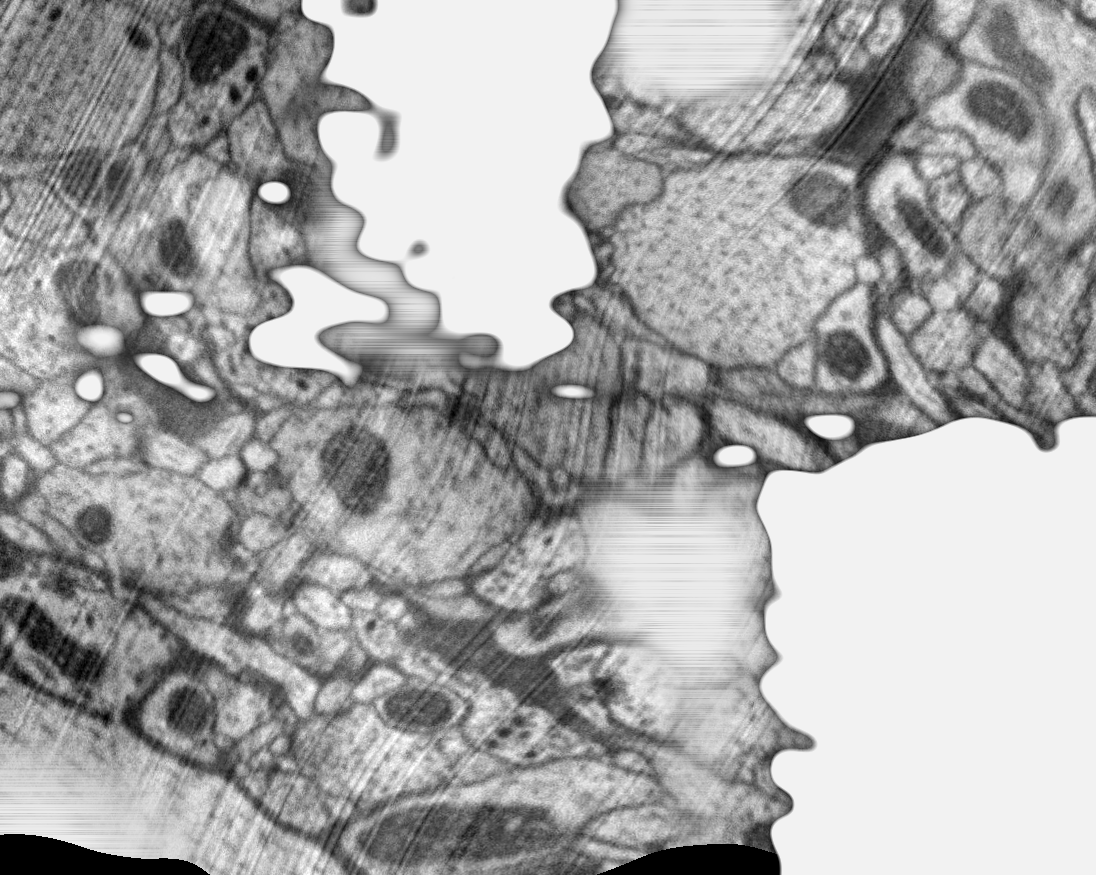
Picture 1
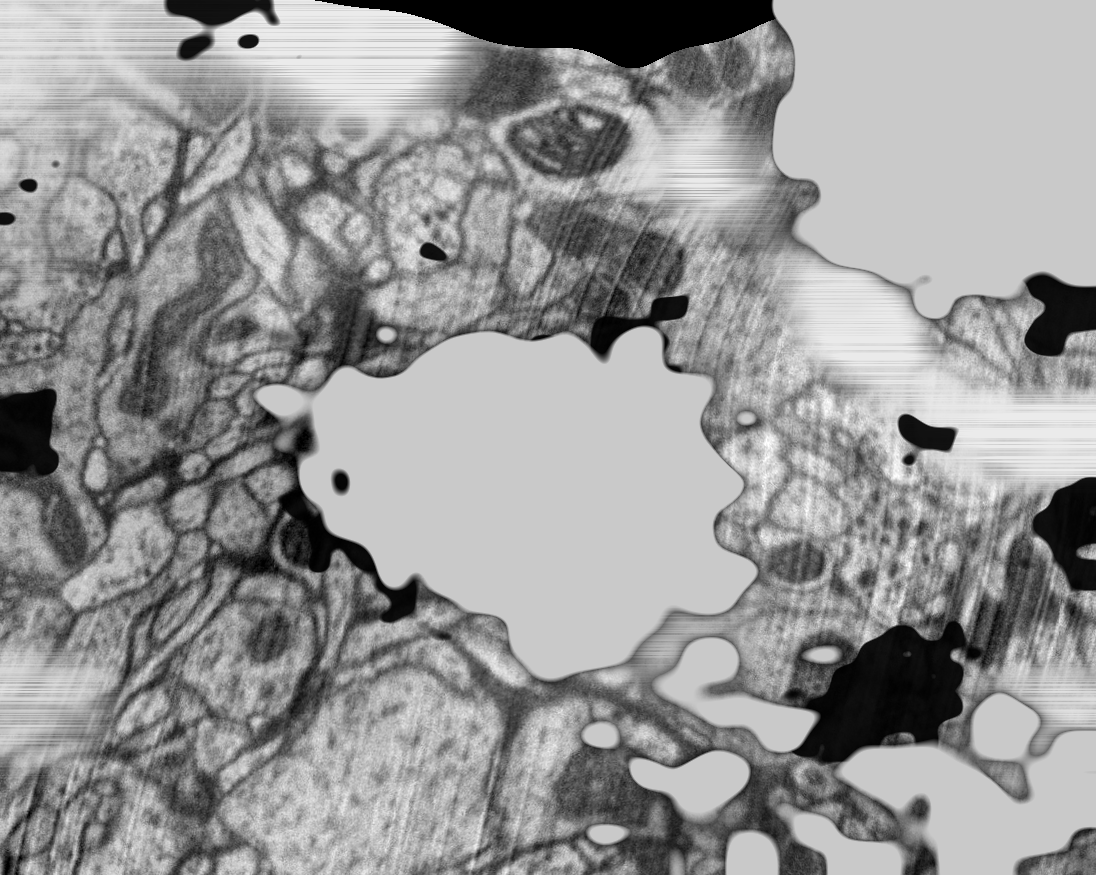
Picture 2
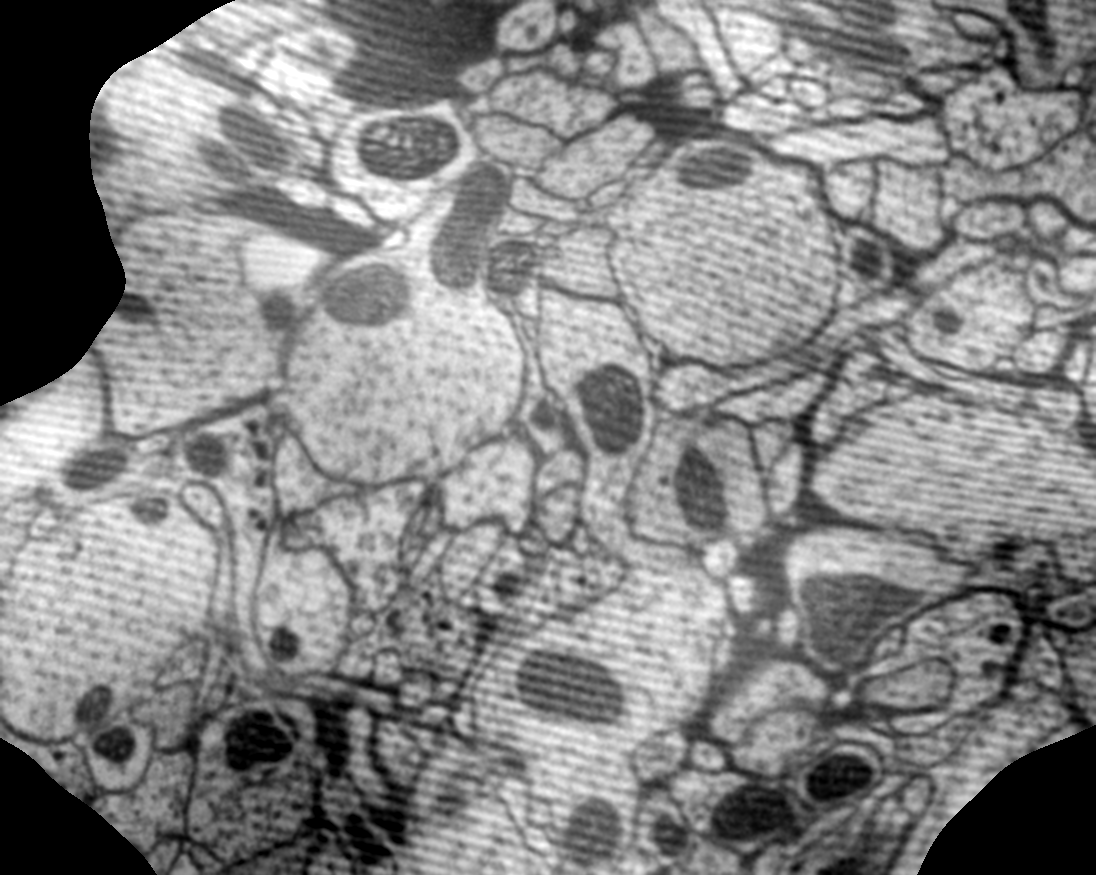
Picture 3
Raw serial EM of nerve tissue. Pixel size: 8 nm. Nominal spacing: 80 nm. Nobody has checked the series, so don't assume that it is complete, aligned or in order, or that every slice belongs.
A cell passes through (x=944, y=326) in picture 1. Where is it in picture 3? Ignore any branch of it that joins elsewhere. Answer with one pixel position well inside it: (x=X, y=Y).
(x=906, y=210)

